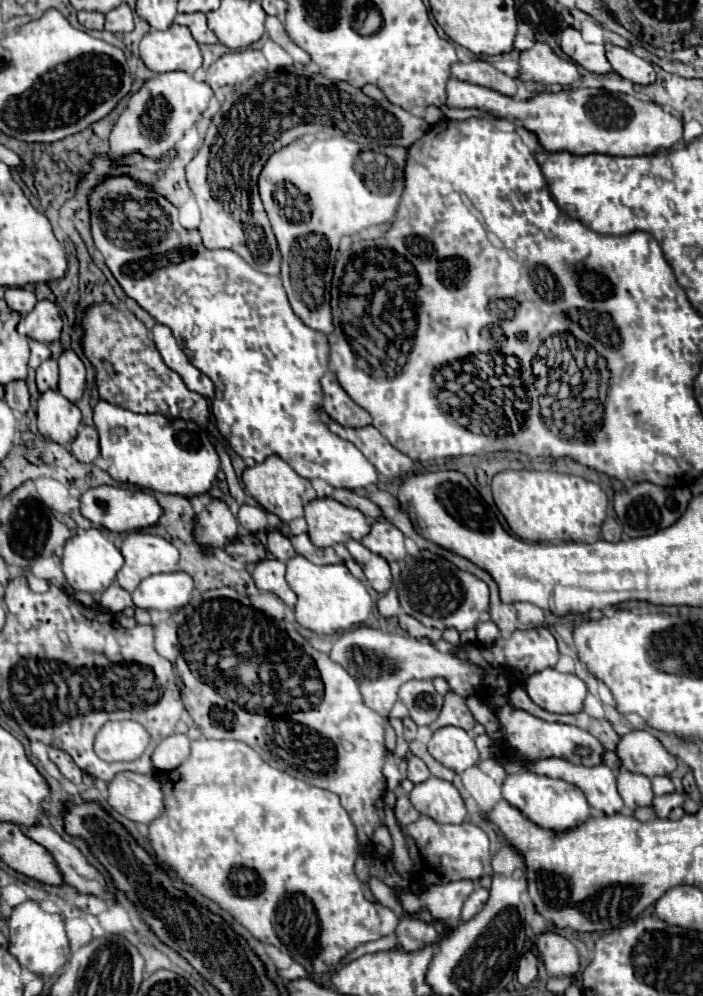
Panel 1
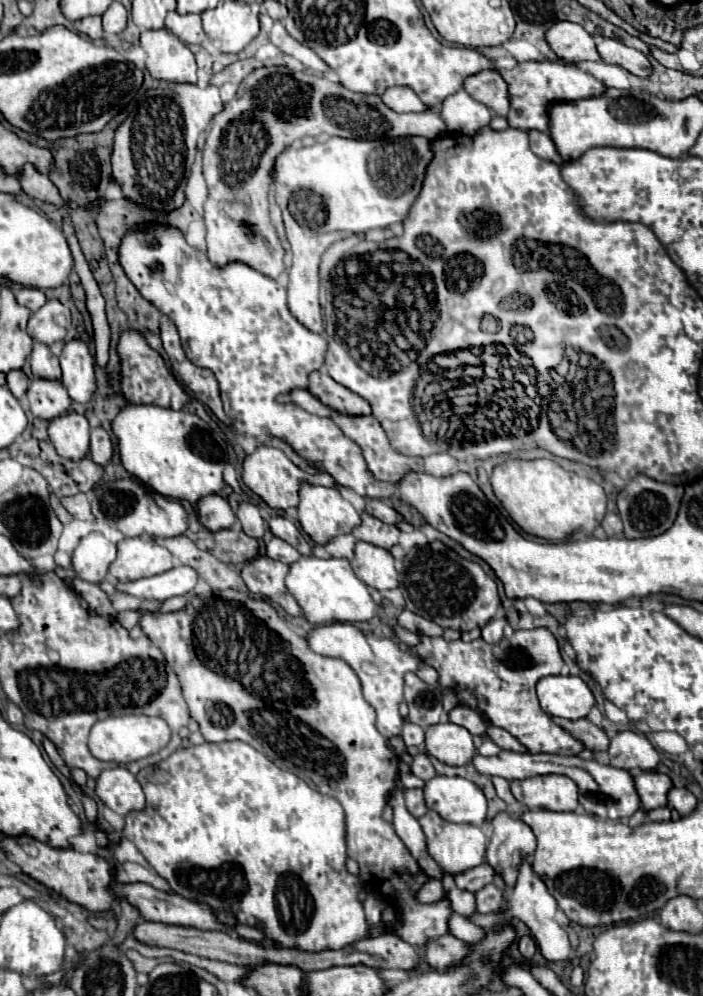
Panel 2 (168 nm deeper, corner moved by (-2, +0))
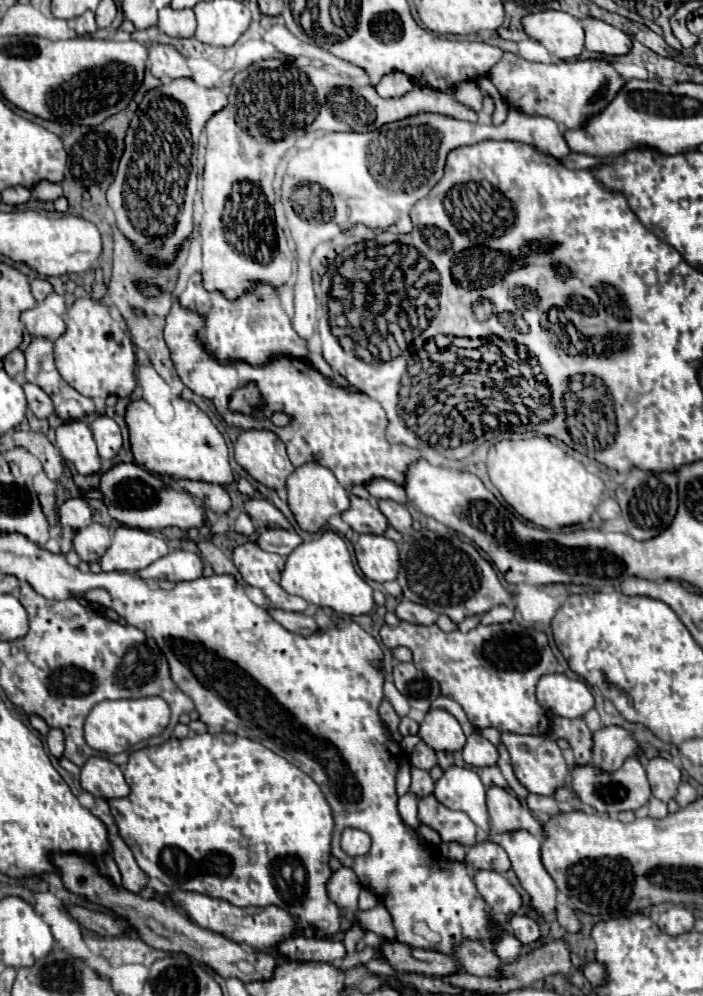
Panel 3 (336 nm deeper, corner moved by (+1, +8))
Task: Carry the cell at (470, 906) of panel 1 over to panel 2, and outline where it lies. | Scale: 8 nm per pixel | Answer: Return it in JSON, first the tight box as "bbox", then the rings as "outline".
{"bbox":[475,884,505,914],"outline":[[[487,884],[479,892],[475,892],[475,898],[477,898],[477,912],[479,914],[489,914],[489,912],[495,912],[505,906],[503,892],[493,884]]]}

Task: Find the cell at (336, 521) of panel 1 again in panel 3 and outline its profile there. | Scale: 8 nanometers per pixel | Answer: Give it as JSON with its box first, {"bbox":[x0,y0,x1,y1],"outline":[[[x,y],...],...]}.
{"bbox":[286,460,350,532],"outline":[[[310,460],[302,466],[298,466],[286,480],[286,490],[288,490],[288,506],[294,514],[294,520],[298,526],[306,532],[318,532],[330,516],[342,514],[346,508],[350,508],[348,492],[338,484],[334,472],[326,466],[322,466],[318,460]]]}

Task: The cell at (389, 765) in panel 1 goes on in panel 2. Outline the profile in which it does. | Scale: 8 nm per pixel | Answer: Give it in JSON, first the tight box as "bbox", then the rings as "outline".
{"bbox":[397,772,425,788],"outline":[[[407,772],[407,774],[399,774],[399,780],[397,780],[397,784],[401,786],[401,788],[423,788],[425,782],[423,780],[419,780],[417,776],[413,776],[411,772]]]}

